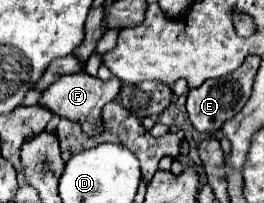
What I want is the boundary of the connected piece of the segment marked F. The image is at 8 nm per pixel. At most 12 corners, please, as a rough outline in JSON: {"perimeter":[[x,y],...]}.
{"perimeter":[[86,72],[62,76],[38,104],[96,132],[122,84]]}

